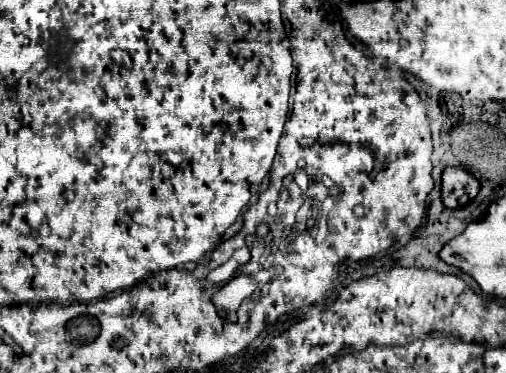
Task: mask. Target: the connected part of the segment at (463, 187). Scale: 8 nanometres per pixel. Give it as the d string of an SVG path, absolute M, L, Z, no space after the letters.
M446 168L442 174L442 202L446 208L456 210L460 206L460 198L468 196L476 198L480 190L480 182L464 168Z

